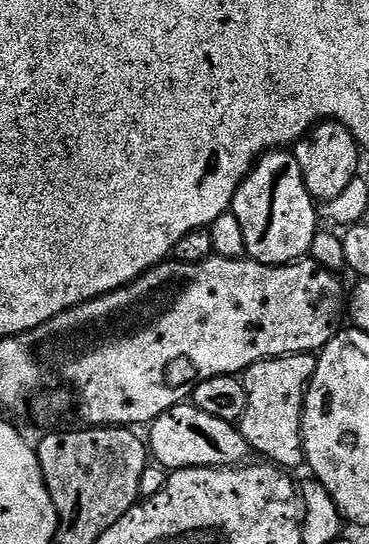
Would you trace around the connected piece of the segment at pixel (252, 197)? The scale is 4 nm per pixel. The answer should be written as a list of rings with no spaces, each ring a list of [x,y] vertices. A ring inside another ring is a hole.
[[[270,149],[253,164],[249,176],[241,182],[241,187],[235,193],[231,214],[239,221],[243,228],[245,253],[257,263],[268,263],[270,267],[288,265],[308,256],[311,241],[317,235],[318,204],[307,193],[307,185],[303,185],[303,173],[299,169],[299,161],[289,149]]]

